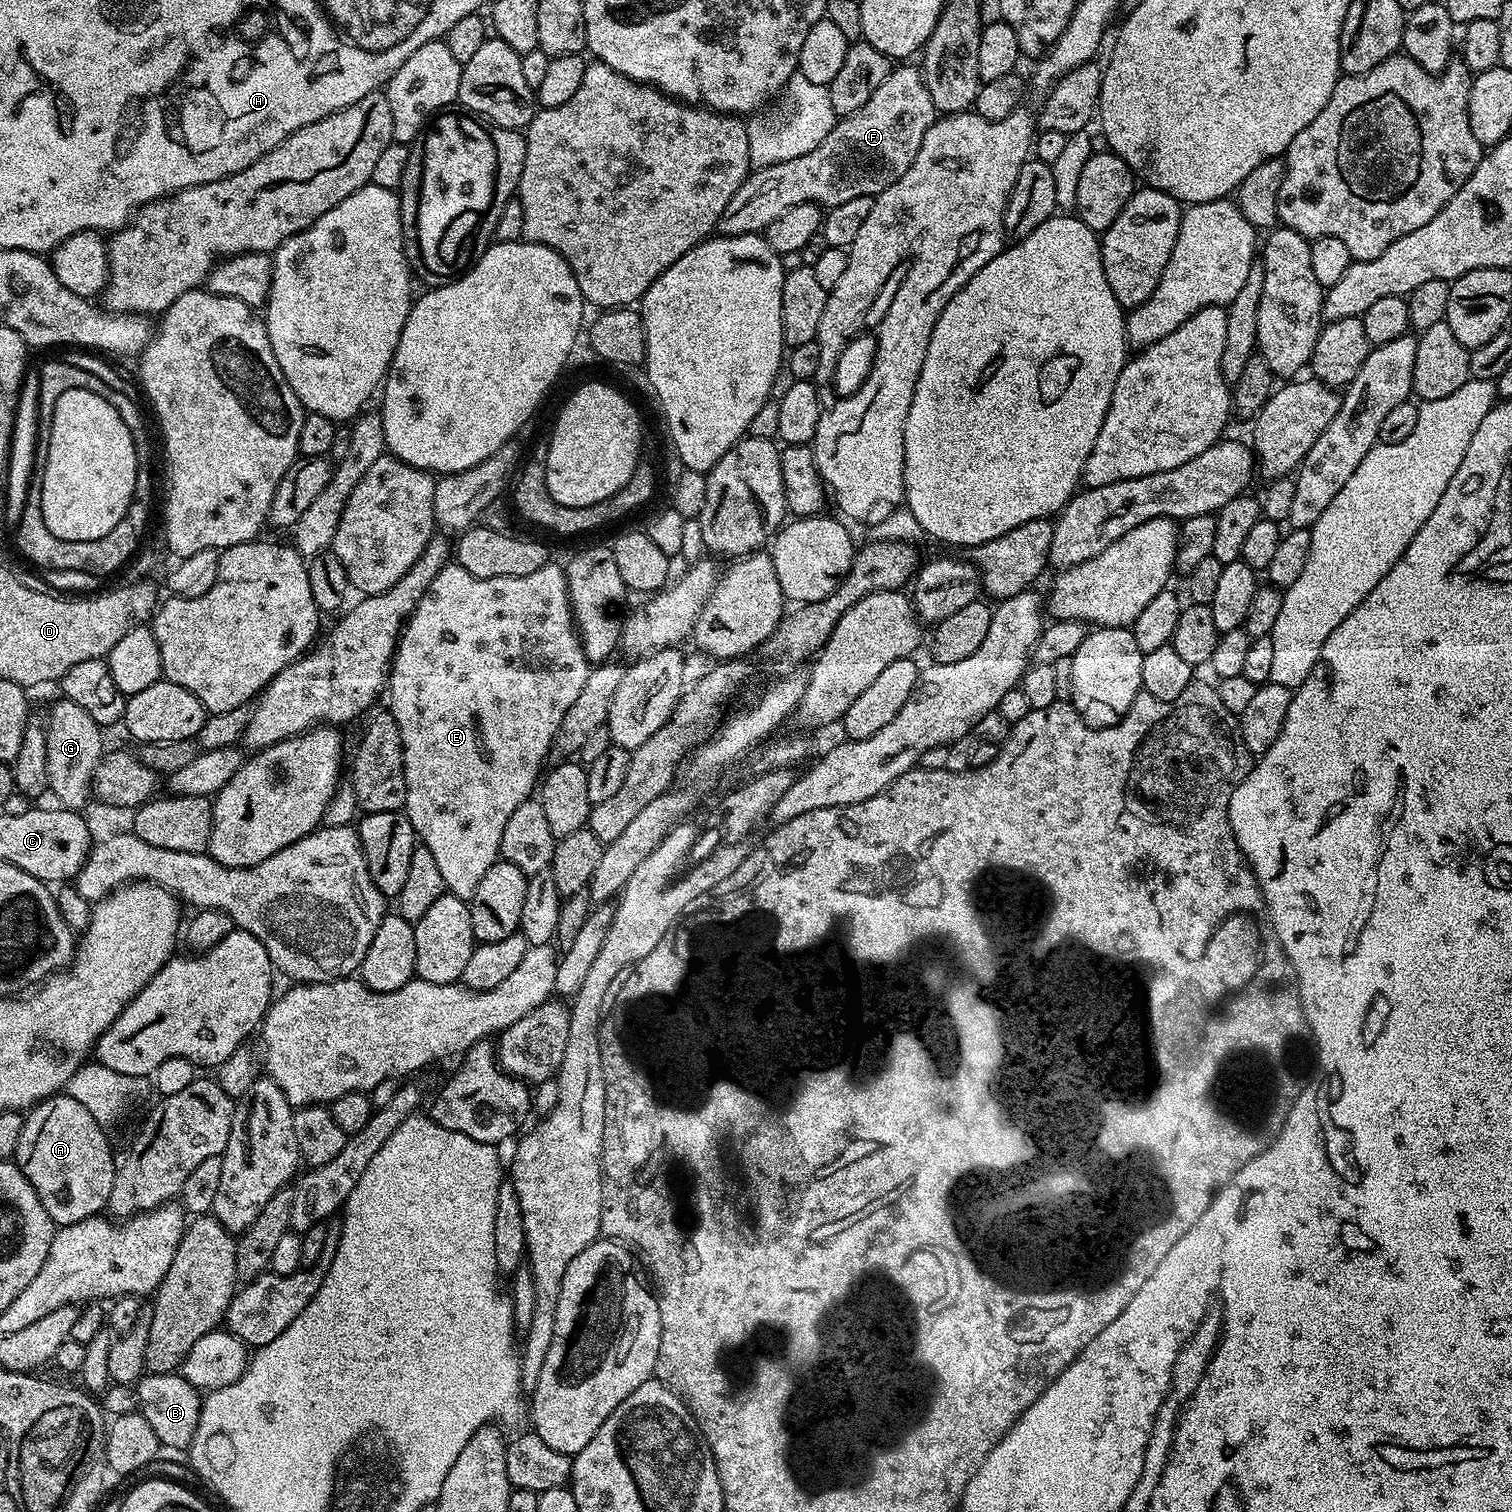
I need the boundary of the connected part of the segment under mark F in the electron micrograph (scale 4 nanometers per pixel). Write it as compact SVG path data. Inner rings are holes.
M919 67L896 68L870 94L866 106L837 119L824 137L806 152L788 159L777 159L765 168L757 168L722 210L715 231L721 236L750 236L763 233L778 214L790 206L818 204L825 209L850 202L850 198L877 197L916 161L926 130L937 119L938 111L931 92L924 84Z

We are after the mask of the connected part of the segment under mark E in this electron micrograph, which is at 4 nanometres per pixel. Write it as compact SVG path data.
M452 562L437 574L434 582L430 582L424 597L416 601L416 609L403 625L390 669L390 715L398 722L398 730L402 734L406 774L406 815L415 826L417 837L434 854L434 862L438 862L438 870L442 870L445 889L451 895L471 898L478 890L478 882L486 878L486 870L490 870L490 866L496 863L500 856L502 834L506 830L510 814L514 814L514 810L518 810L518 806L522 806L522 802L533 795L542 776L540 767L543 766L544 759L549 759L552 741L558 734L558 726L562 726L566 710L574 706L574 698L578 698L582 686L586 686L589 671L590 661L580 644L580 633L577 632L574 623L572 604L568 601L568 578L565 569L561 565L559 568L555 562L543 564L538 570L534 570L534 574L518 578L478 578Z

